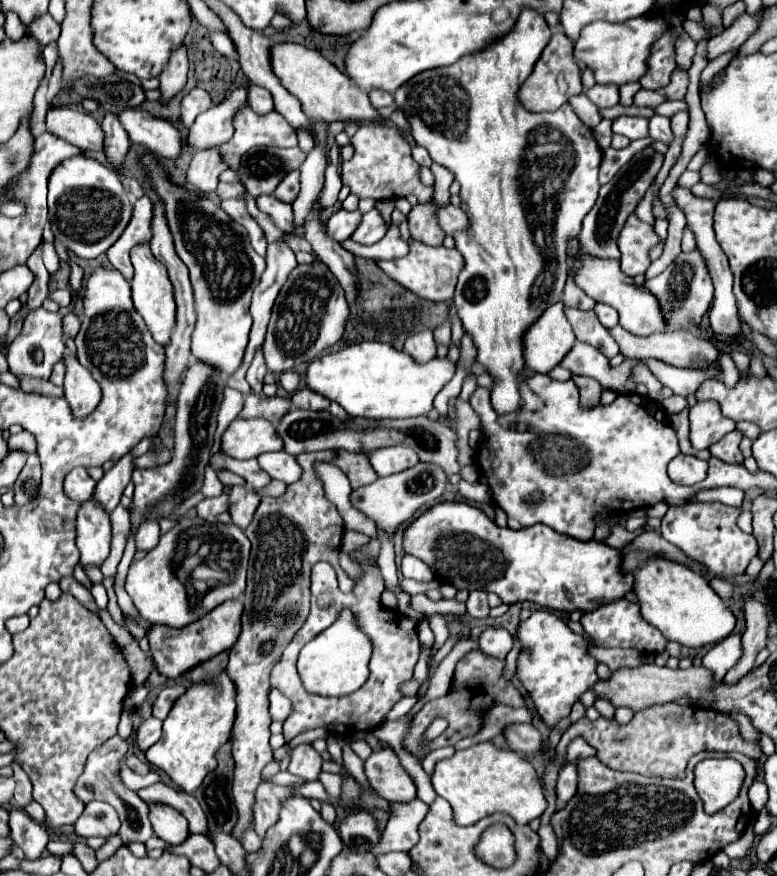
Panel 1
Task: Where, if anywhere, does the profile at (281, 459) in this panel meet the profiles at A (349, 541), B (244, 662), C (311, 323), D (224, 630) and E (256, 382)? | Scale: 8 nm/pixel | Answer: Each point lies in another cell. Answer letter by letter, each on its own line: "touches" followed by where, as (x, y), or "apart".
A: apart
B: touches (300, 468)
C: apart
D: apart
E: apart

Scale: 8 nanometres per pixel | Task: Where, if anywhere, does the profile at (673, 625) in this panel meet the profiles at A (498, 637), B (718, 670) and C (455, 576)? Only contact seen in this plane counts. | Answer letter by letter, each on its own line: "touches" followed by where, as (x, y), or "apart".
A: apart
B: touches (723, 638)
C: touches (633, 581)

